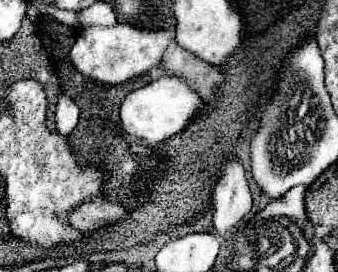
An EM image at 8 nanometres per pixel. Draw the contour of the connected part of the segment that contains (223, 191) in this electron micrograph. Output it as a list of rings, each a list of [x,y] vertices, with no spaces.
[[[237,158],[225,162],[223,178],[213,190],[213,224],[225,244],[233,240],[239,220],[251,210],[251,192],[245,170]]]

